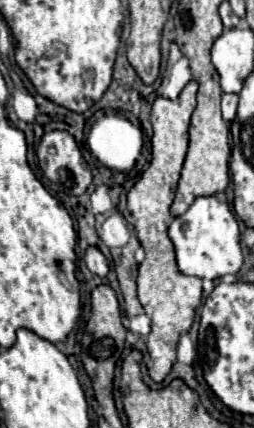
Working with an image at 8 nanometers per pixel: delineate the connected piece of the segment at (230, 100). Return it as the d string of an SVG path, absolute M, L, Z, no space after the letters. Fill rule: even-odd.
M224 93L222 95L222 119L234 121L236 119L236 107L238 107L238 95Z

